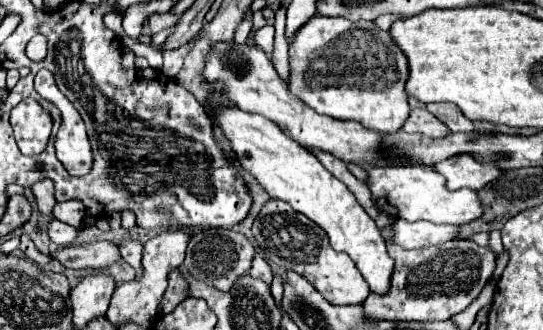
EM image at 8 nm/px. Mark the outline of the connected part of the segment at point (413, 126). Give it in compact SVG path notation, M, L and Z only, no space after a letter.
M415 108L411 110L411 116L407 118L407 122L403 124L405 132L419 132L427 138L443 138L449 134L449 128L439 122L431 112L427 112L425 108Z

